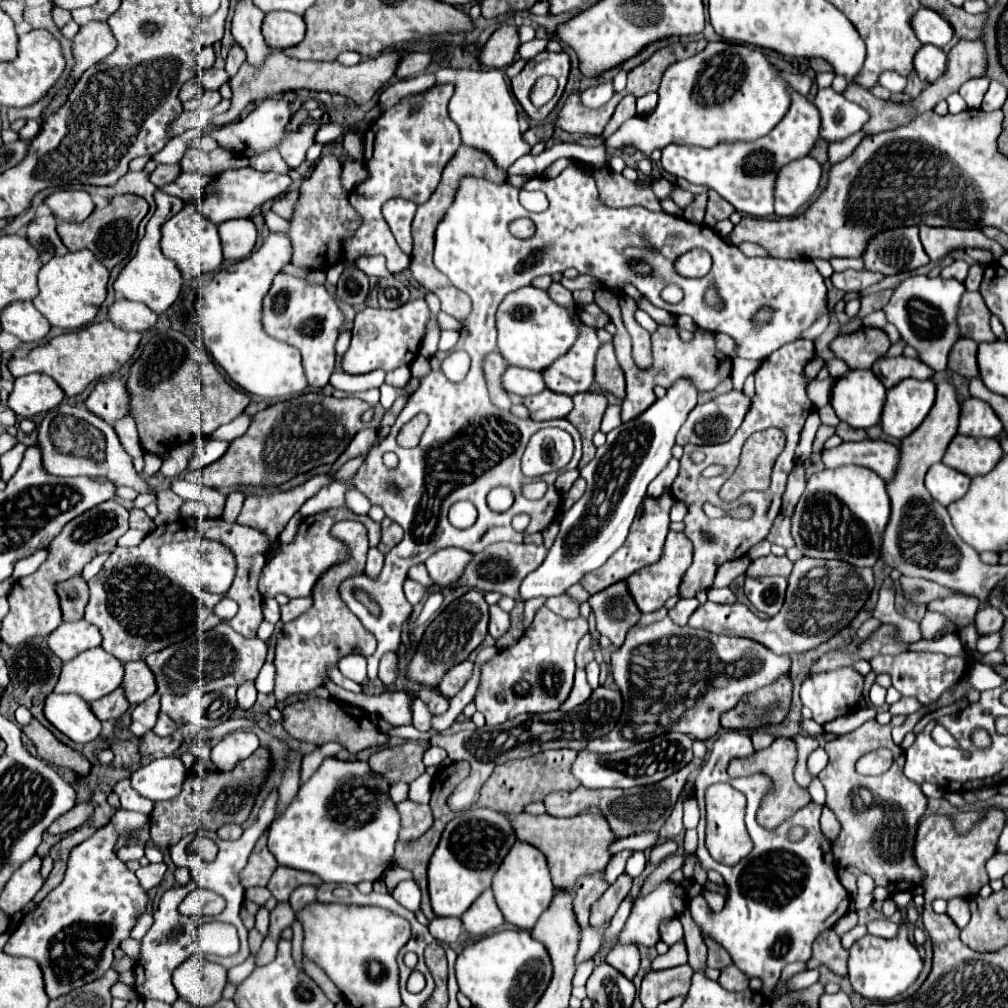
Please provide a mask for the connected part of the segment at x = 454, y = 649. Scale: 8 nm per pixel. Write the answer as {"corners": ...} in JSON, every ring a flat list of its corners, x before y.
{"corners":[[469,590,461,598,453,600,425,630,421,642,417,644,417,650,411,656,411,662,407,666,407,678,411,682,427,684,437,688,443,674,457,666,459,662,467,660,467,656,483,642,487,634,487,622,489,622,489,606,479,590]]}

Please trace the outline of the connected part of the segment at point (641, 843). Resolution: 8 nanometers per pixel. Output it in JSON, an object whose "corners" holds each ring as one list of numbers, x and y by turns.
{"corners":[[641,832,639,836,627,836,627,838,621,838,617,840,613,846,611,846,611,852,619,852,619,850,625,850,625,848,631,848,631,850,647,850,647,848,653,848,659,840,659,834,657,832]]}

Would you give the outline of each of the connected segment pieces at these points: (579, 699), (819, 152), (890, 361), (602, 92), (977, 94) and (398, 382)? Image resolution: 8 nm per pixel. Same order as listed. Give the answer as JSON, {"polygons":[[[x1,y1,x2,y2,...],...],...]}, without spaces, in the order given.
{"polygons":[[[577,668,577,672,575,672,575,684,573,684,573,690,571,690,571,694,569,694,569,700,565,700,565,702,561,704,561,710,565,710,565,712,567,712,567,710,573,710,575,706,583,704,589,696,591,696,591,688,589,688,589,684,587,684,585,670]],[[819,138,815,144,817,144,817,146,815,146,809,154,811,154,811,158,815,158,819,164,825,164,825,162,827,162,827,146,829,146,829,144,823,142,821,138]],[[895,356,895,358,879,358,873,368,875,376,883,382,885,388,893,388,897,382,905,378,917,378,917,380,927,380,933,376,933,370,923,364,917,358,907,358,907,356]],[[611,82,597,84,597,86,593,86,593,88,583,90,579,96,581,96,581,102,583,102,587,108,599,108,599,106,603,106,603,104,613,96,613,84,611,84]],[[973,78,973,80,969,80,967,84,961,86,959,94,967,102,967,108,979,108,987,88,989,88,989,80,987,78]],[[403,366,403,368,397,368,397,370,389,372,389,374,387,374,387,378,385,378,385,382,387,382,387,384,391,384,391,386,401,388,401,386,405,386,405,384,409,382,409,378,411,378,411,372,409,372,409,368,407,368,407,366]]]}

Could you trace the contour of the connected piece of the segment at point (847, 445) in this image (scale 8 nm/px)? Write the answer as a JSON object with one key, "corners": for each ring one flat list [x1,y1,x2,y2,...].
{"corners":[[885,440,843,442,837,448,823,450,823,462,825,468,839,468,845,464,865,466,877,472,883,480,891,480,899,464,899,448]]}

